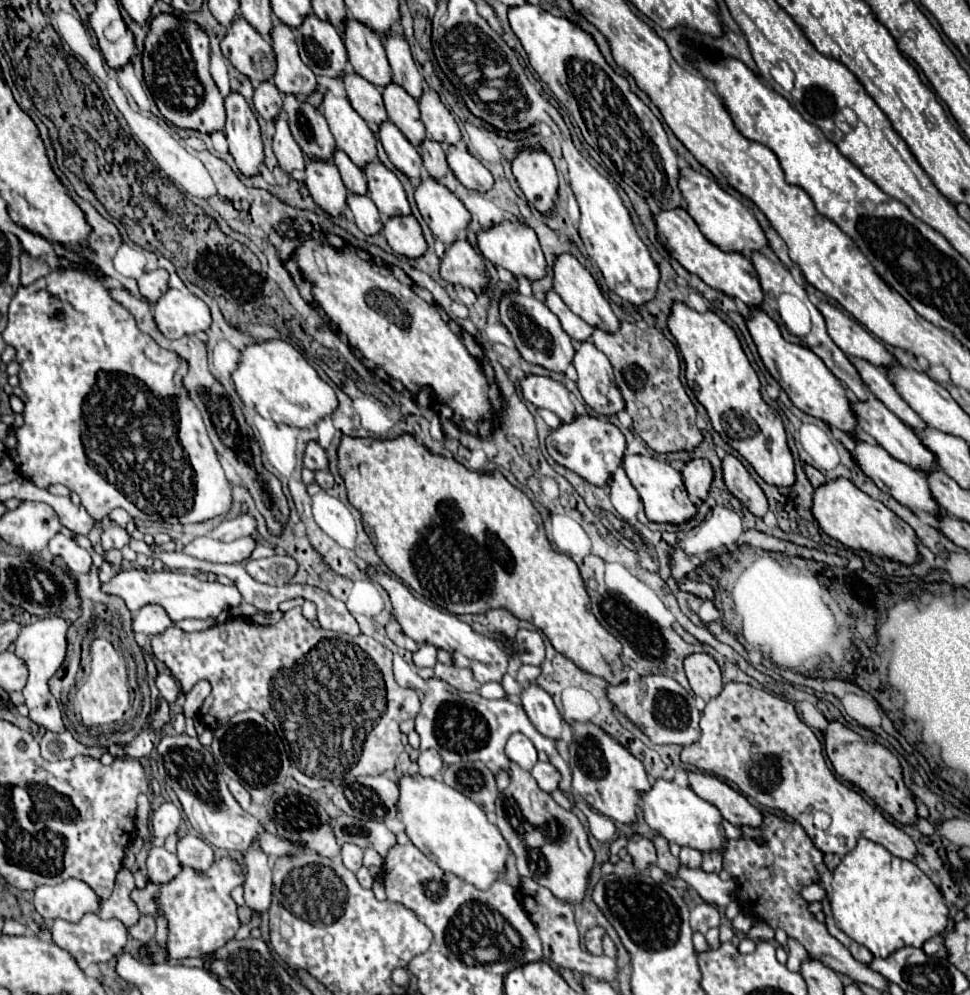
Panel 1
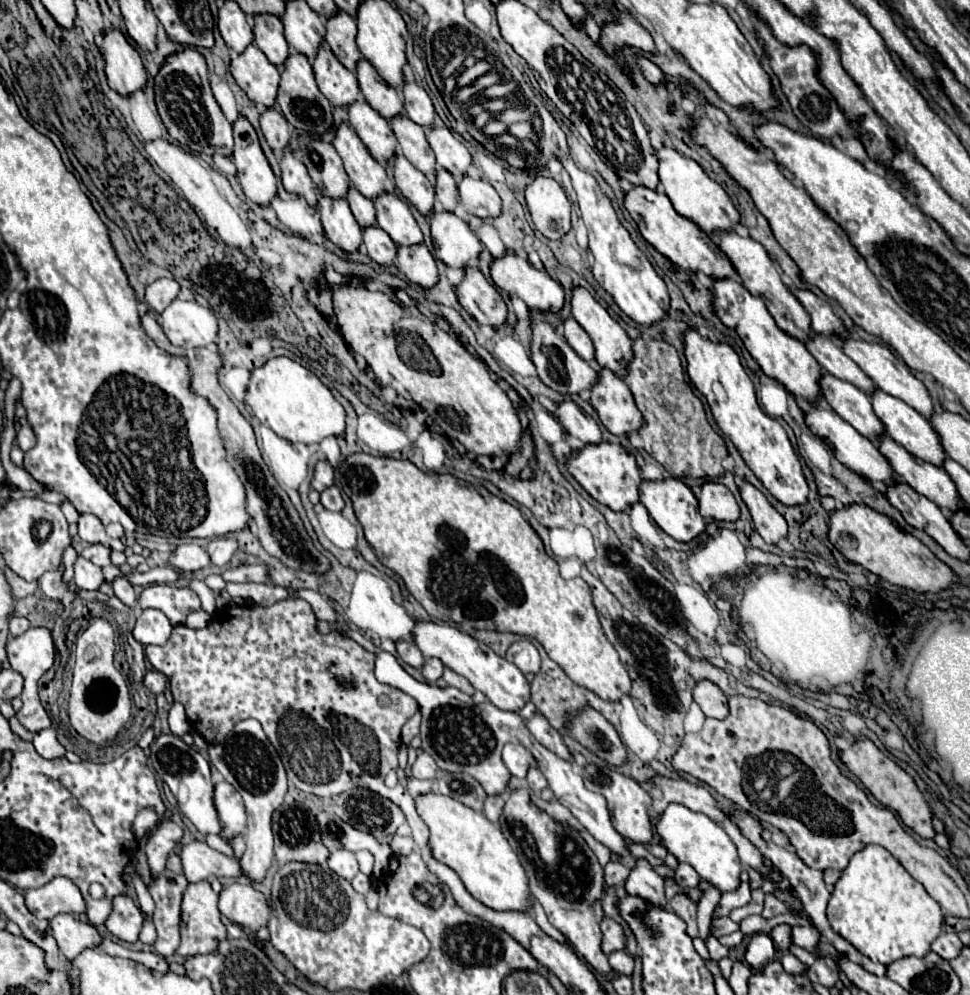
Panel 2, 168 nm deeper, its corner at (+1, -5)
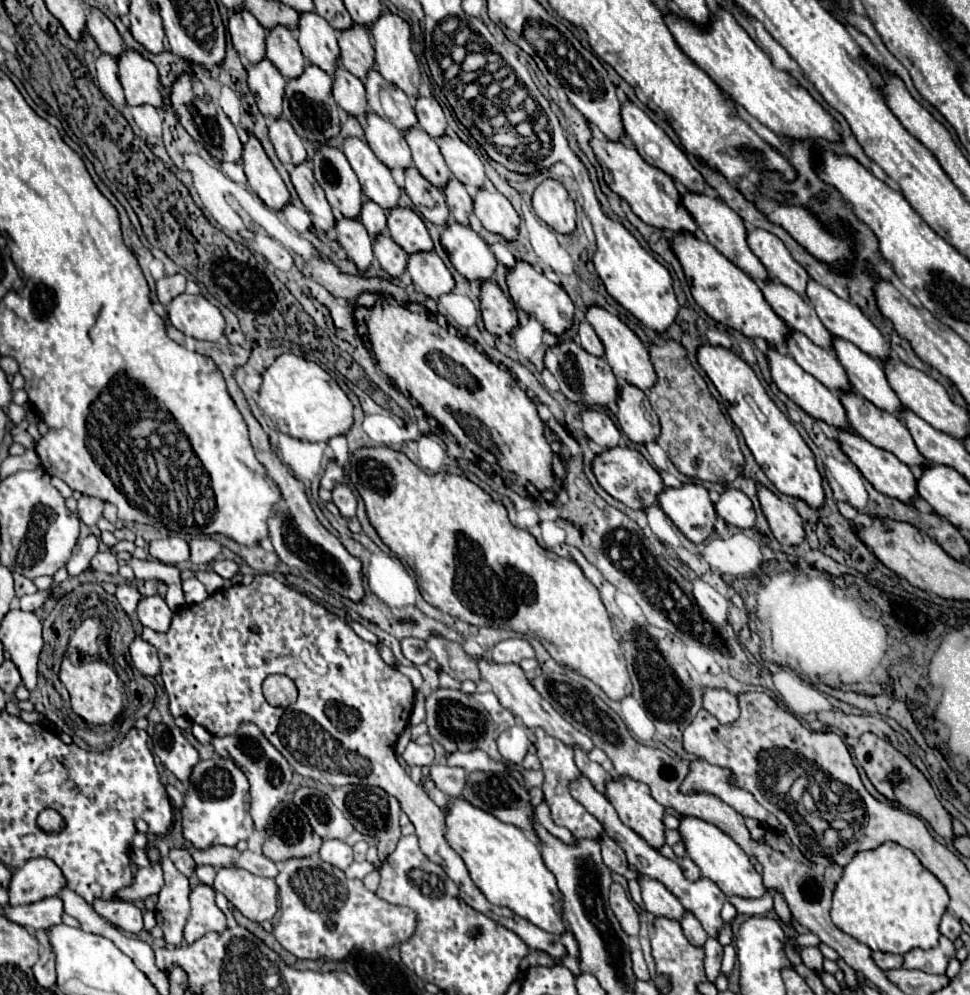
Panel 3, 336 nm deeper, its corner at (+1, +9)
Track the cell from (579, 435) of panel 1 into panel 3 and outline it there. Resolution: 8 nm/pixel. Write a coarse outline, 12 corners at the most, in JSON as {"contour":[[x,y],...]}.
{"contour":[[634,448],[596,454],[598,484],[632,510],[656,504],[658,472]]}

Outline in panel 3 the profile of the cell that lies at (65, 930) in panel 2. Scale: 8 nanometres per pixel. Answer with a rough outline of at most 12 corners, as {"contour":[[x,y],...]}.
{"contour":[[58,896],[6,906],[6,918],[34,930],[62,924]]}

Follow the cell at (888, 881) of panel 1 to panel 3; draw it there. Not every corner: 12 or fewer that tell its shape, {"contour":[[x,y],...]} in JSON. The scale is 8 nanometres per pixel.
{"contour":[[896,842],[858,852],[832,922],[872,950],[934,948],[942,882]]}

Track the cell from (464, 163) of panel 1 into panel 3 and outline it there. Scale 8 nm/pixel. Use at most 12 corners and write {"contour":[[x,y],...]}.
{"contour":[[478,188],[474,210],[484,228],[516,240],[520,218],[504,194]]}

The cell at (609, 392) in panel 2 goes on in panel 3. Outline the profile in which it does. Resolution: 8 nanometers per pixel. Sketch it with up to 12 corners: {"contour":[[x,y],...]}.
{"contour":[[618,388],[618,422],[638,444],[658,438],[660,424],[646,394]]}

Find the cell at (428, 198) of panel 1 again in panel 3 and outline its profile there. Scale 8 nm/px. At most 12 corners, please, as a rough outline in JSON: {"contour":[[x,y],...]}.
{"contour":[[450,222],[440,242],[472,282],[492,280],[496,258],[470,226]]}

